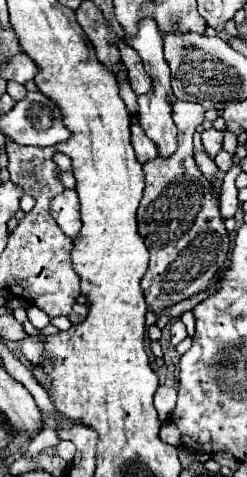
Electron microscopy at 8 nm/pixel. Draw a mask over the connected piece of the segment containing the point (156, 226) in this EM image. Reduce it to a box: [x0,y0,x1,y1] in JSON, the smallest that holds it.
[138,101,230,313]

